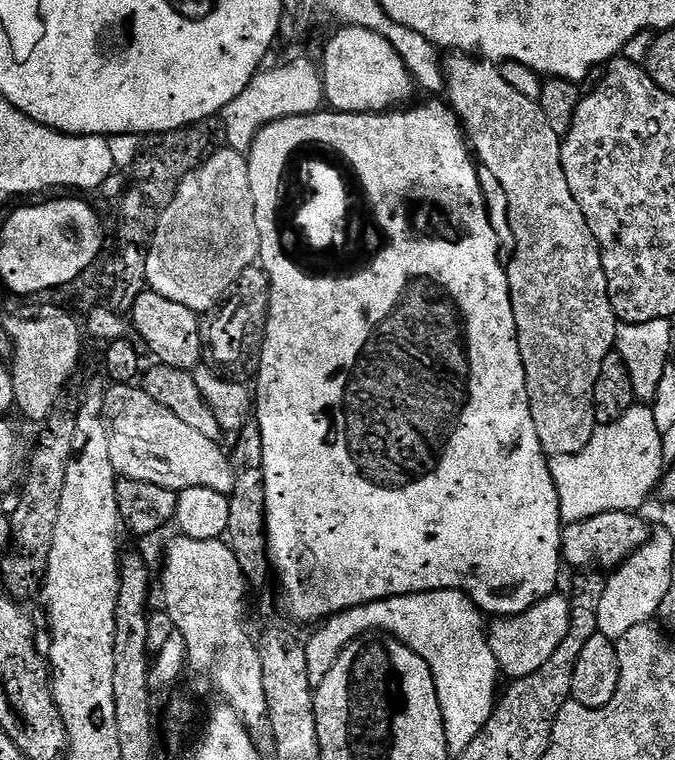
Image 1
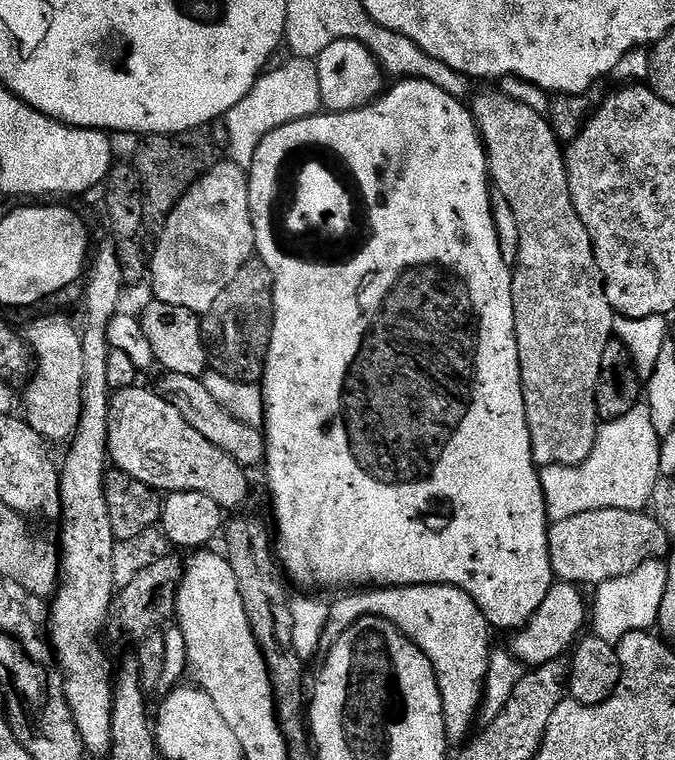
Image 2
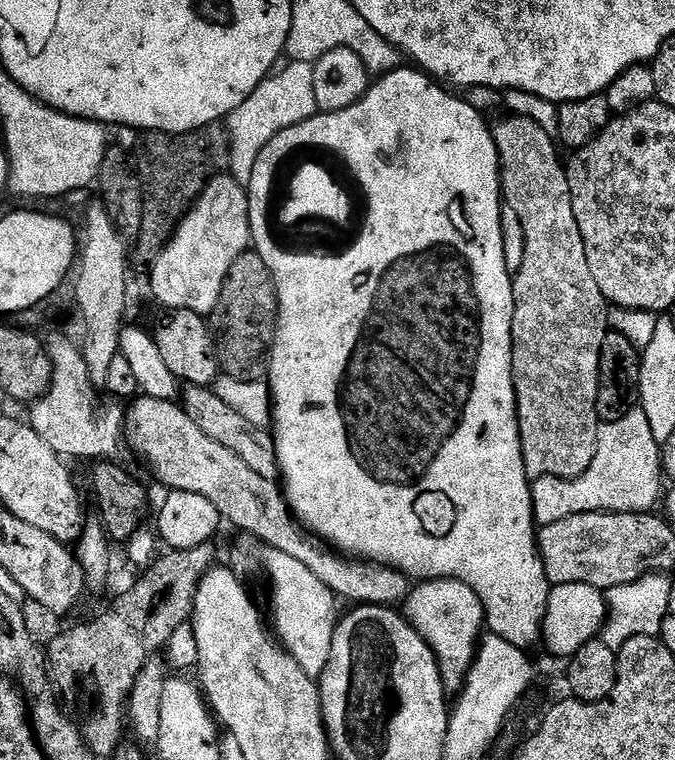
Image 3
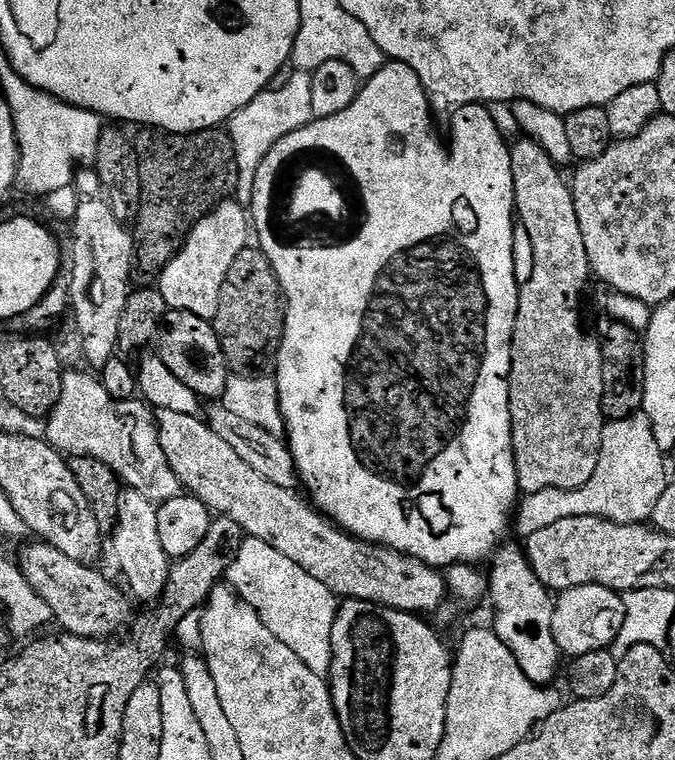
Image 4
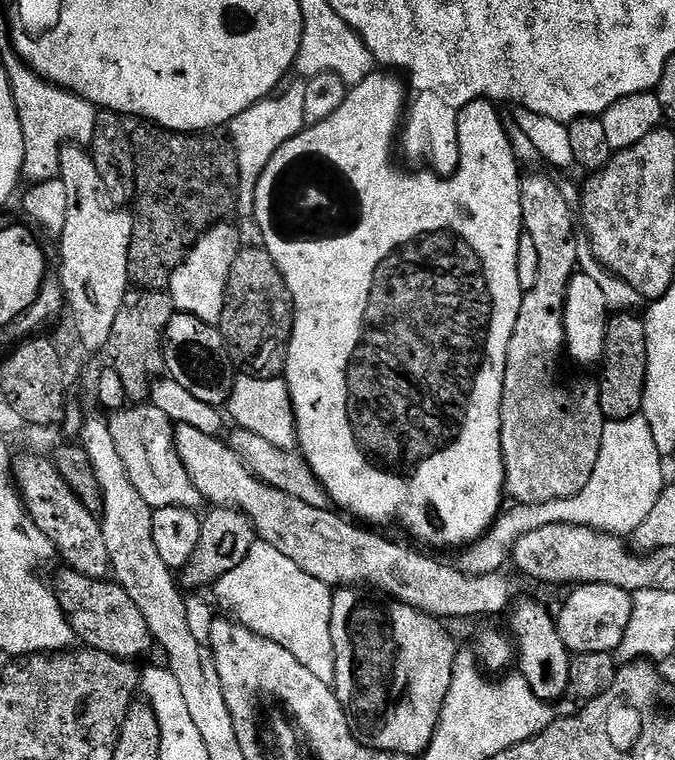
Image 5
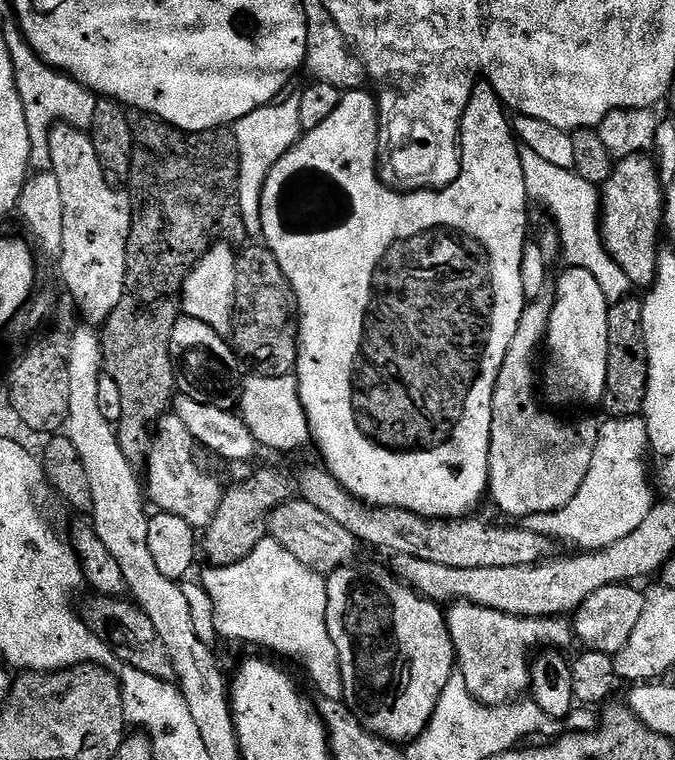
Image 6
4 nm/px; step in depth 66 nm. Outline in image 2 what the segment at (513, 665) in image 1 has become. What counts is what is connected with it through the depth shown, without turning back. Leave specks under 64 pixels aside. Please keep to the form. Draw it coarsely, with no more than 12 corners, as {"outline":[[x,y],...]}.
{"outline":[[553,583],[513,635],[522,665],[561,659],[581,639],[590,608],[575,584]]}

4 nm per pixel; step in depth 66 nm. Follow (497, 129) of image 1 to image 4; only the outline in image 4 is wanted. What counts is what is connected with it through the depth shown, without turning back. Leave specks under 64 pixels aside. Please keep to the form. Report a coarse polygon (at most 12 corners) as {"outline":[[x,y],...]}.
{"outline":[[511,145],[534,245],[508,379],[521,493],[586,486],[606,423],[569,181]]}

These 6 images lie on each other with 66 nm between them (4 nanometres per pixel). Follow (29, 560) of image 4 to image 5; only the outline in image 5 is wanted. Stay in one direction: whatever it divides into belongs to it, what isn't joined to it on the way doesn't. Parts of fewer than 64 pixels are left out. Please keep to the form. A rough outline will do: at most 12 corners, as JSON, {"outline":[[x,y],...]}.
{"outline":[[63,571],[56,597],[81,645],[129,662],[154,648],[134,598]]}

